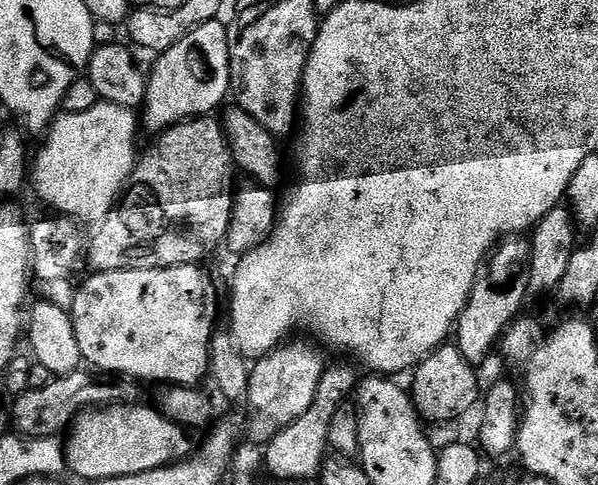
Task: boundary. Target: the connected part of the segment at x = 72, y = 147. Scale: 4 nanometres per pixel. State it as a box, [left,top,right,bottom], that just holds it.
[29,102,139,226]

